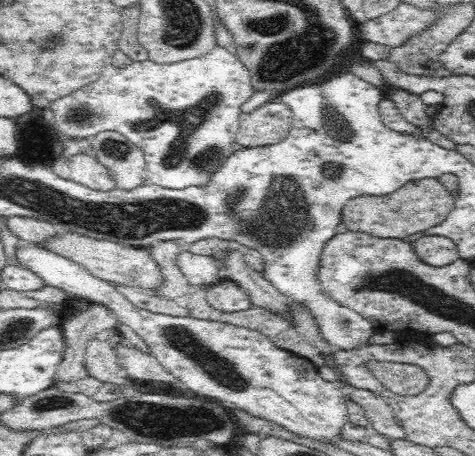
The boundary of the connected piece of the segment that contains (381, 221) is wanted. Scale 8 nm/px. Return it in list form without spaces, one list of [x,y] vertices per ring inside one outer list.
[[[436,177],[407,180],[390,194],[360,194],[346,201],[339,212],[339,230],[361,232],[379,239],[403,239],[440,224],[454,208],[453,195]]]

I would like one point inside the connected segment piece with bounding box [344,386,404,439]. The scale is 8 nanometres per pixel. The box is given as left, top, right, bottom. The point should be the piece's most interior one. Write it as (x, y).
(376, 411)

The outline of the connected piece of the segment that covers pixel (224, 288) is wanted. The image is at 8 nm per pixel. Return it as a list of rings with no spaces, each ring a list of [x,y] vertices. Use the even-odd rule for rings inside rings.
[[[227,279],[207,288],[205,301],[212,310],[224,314],[244,312],[253,307],[247,300],[247,295]]]

